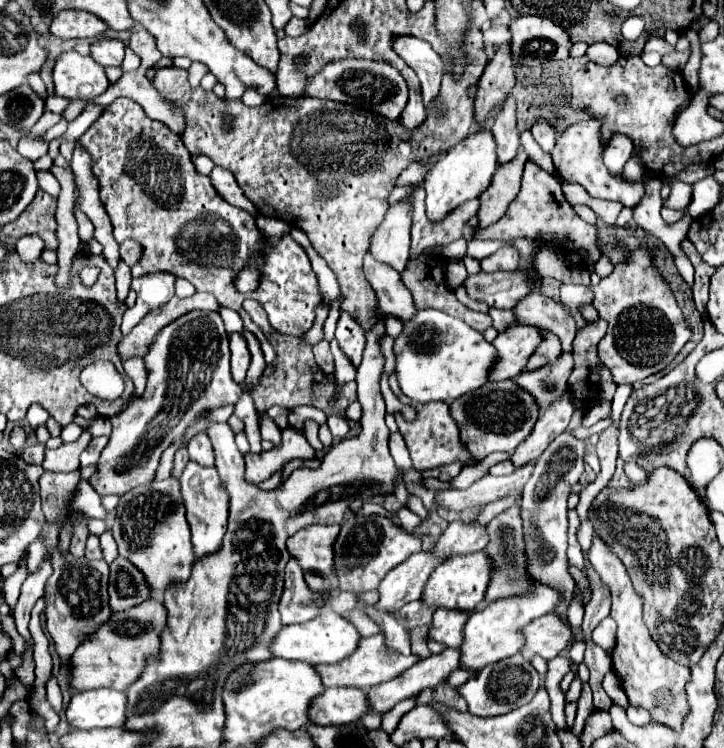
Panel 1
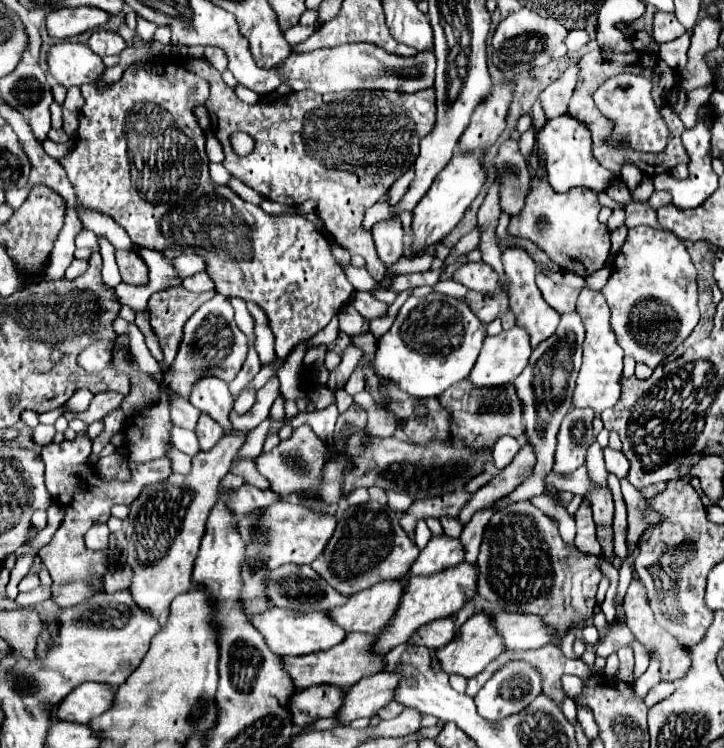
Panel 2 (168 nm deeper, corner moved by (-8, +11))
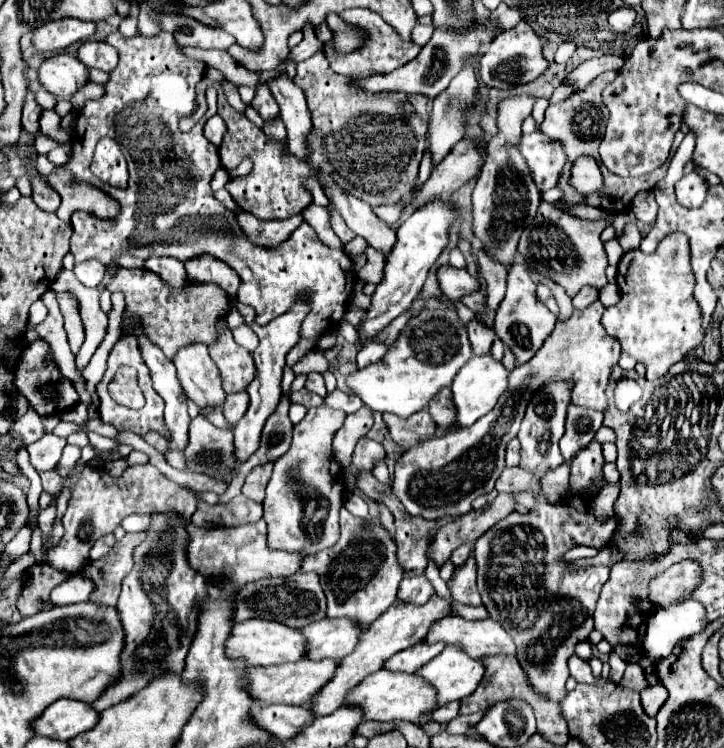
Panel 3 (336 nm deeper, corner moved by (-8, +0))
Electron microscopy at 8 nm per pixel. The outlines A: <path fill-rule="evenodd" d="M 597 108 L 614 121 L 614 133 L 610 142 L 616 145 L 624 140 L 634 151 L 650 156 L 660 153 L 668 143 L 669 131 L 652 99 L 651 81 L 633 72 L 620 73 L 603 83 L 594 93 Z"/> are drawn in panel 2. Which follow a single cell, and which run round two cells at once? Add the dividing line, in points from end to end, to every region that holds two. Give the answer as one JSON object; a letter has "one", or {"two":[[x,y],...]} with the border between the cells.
{"A":"one"}

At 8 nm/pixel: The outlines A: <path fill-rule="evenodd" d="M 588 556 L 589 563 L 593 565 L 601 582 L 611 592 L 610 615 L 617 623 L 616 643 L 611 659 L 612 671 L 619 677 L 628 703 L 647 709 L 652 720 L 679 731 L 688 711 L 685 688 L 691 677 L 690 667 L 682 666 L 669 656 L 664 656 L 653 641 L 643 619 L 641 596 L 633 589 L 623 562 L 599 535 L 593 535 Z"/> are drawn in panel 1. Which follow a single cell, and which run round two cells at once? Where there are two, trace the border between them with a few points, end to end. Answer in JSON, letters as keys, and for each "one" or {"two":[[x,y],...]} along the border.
{"A":"one"}

